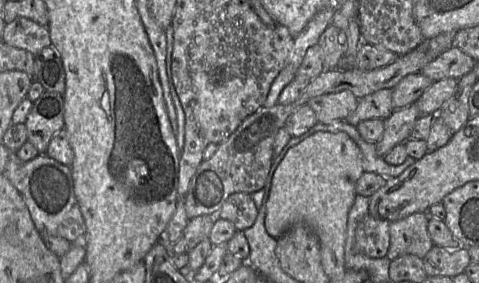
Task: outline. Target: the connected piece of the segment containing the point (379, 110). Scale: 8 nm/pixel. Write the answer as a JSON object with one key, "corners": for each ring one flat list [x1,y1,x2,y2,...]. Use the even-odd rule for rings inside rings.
{"corners":[[382,89,359,99,356,110,345,121,356,126,369,119,387,119,394,111,392,105,393,89]]}

